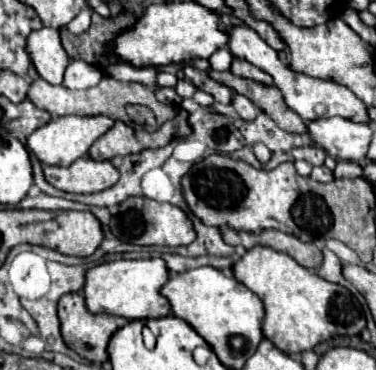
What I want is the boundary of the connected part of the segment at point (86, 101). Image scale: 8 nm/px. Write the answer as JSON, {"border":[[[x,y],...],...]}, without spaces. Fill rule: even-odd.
{"border":[[[104,77],[98,85],[82,91],[72,91],[64,85],[50,85],[44,79],[36,79],[30,85],[28,99],[38,107],[48,111],[50,115],[108,115],[112,119],[122,119],[126,115],[126,103],[134,103],[134,85],[122,83],[112,77]]]}

